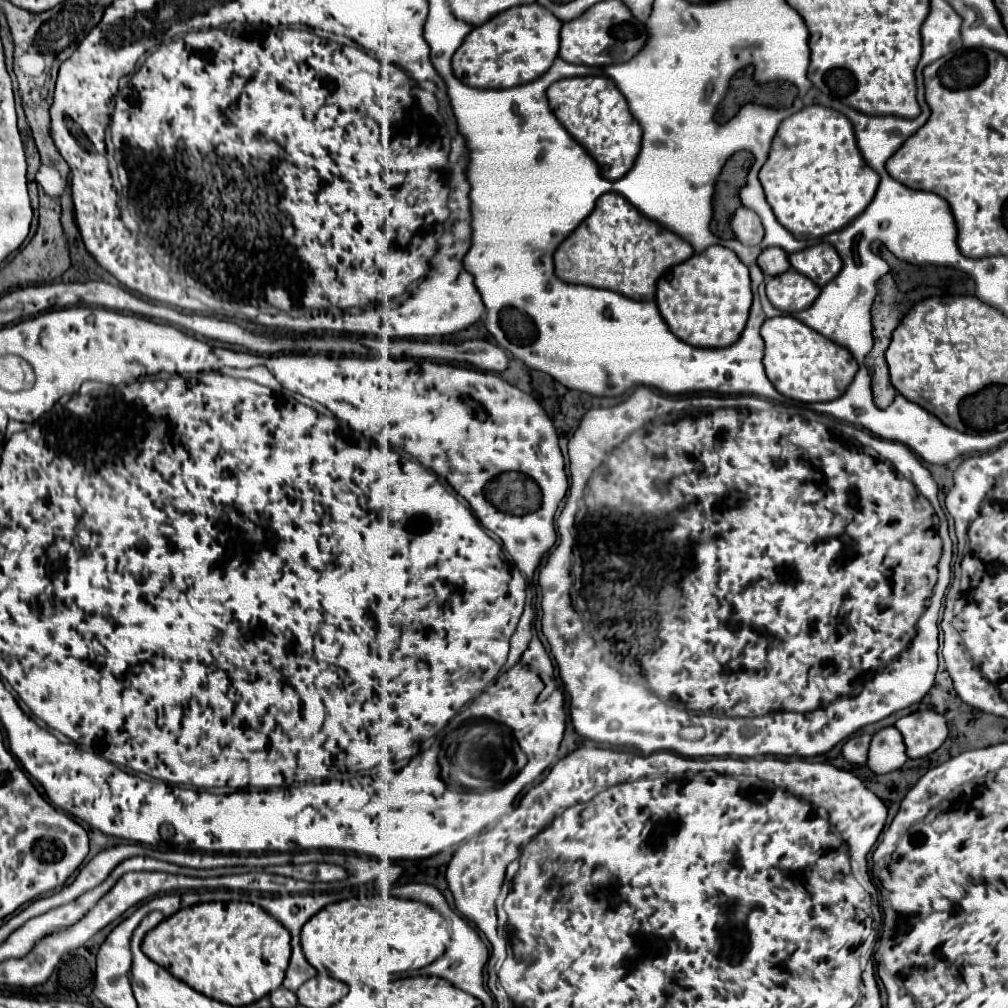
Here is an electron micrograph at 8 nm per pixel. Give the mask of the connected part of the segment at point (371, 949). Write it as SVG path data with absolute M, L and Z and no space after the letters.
M381 894L329 904L301 930L303 954L317 972L327 972L347 986L371 990L383 988L383 976L425 968L443 956L449 944L451 920L441 912L423 902Z

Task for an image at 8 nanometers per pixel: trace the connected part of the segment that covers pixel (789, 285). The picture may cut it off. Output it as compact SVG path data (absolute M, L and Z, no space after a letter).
M795 270L779 274L767 282L767 298L771 300L771 304L789 314L809 308L819 292L819 286L815 286L811 280L807 280L807 276Z

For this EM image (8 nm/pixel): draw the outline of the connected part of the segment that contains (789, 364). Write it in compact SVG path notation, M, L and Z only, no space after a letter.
M789 314L767 318L761 326L761 338L765 342L763 366L767 378L777 392L797 402L813 404L835 400L847 390L857 372L857 362L847 348L831 342Z

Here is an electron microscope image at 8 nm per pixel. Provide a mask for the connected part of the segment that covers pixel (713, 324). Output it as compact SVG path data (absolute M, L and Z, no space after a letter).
M709 246L701 254L669 268L657 282L655 302L671 332L691 346L725 348L743 332L751 308L751 282L747 266L725 246Z

